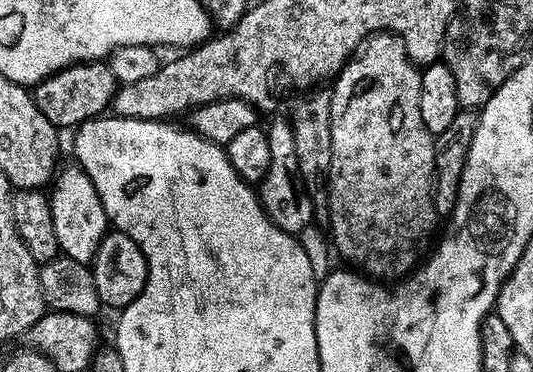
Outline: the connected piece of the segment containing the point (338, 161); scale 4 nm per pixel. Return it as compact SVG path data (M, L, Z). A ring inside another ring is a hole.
M377 32L368 35L361 42L360 49L345 62L344 67L340 69L340 73L335 75L332 84L332 99L328 102L328 122L326 118L327 225L329 227L332 226L332 234L330 230L331 245L334 247L335 253L337 250L346 261L353 262L353 264L348 264L355 267L357 271L363 272L365 275L371 276L376 280L399 279L401 276L407 275L421 261L420 249L427 244L428 237L431 236L432 229L435 228L436 221L438 221L438 215L432 203L432 184L436 177L436 143L434 141L434 135L426 128L426 124L422 124L422 111L418 108L420 70L418 69L417 63L413 62L412 58L406 52L404 42L397 34Z

